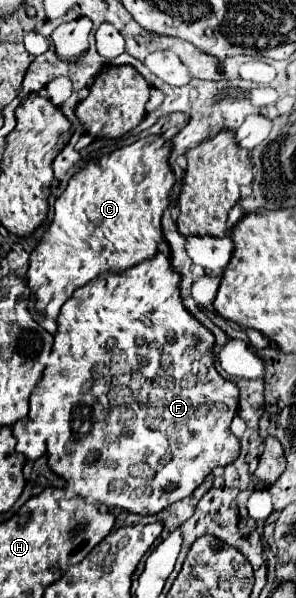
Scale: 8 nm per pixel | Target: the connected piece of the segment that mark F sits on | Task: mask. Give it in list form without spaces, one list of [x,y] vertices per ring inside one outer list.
[[[157,254],[151,260],[145,260],[137,266],[133,266],[127,272],[121,274],[107,274],[91,284],[85,284],[79,288],[61,308],[57,318],[57,332],[55,332],[55,344],[49,356],[49,362],[45,366],[45,372],[41,374],[39,384],[33,388],[29,398],[29,418],[41,418],[47,426],[47,464],[49,468],[61,476],[69,488],[73,488],[73,494],[83,498],[87,504],[93,506],[107,506],[107,508],[121,508],[133,514],[155,514],[165,510],[167,506],[175,504],[177,500],[187,498],[203,480],[207,474],[213,472],[217,466],[227,466],[239,456],[239,438],[233,436],[229,430],[229,424],[233,416],[237,414],[237,400],[239,390],[233,382],[225,380],[215,370],[213,360],[213,346],[215,338],[213,334],[201,326],[185,308],[179,296],[179,276],[175,276],[169,256]]]

